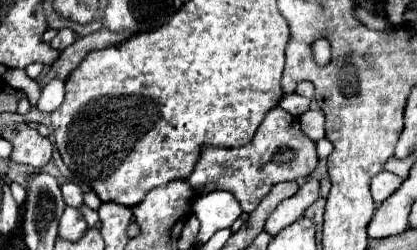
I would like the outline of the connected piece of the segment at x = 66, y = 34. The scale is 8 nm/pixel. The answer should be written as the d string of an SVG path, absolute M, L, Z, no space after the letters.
M61 29L61 31L57 33L57 37L51 41L51 47L63 51L65 47L73 45L73 41L77 41L77 39L79 39L79 37L77 37L75 31L71 31L71 29Z

